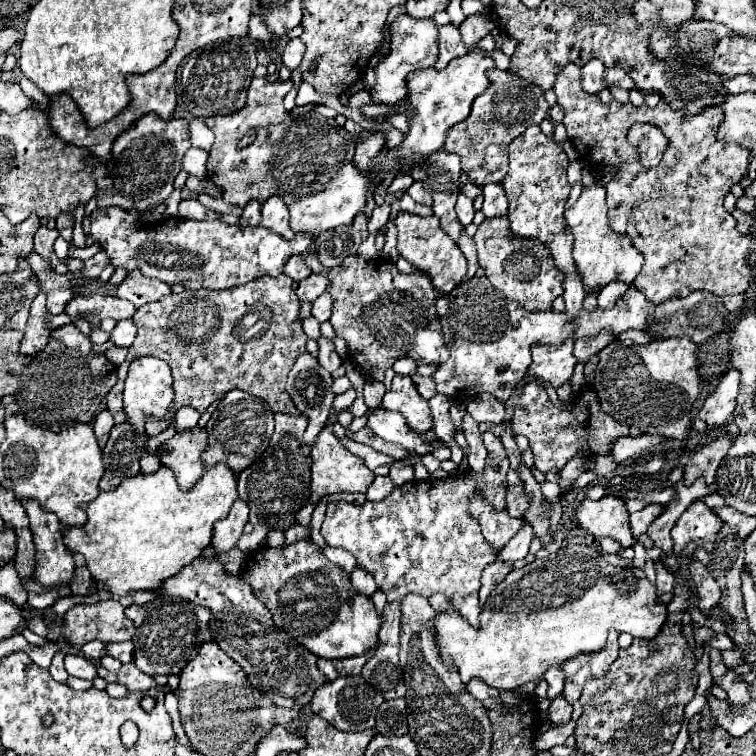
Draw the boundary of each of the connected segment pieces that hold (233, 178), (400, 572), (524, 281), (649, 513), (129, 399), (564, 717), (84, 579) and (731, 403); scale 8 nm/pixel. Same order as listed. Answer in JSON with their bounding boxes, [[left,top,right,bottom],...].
[[205,76,367,236],[321,430,509,626],[473,216,565,310],[631,504,661,548],[123,356,173,430],[547,696,571,726],[70,554,91,596],[699,368,741,428]]

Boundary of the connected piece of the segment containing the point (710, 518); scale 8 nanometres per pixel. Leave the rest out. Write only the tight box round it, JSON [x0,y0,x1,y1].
[671,500,723,556]

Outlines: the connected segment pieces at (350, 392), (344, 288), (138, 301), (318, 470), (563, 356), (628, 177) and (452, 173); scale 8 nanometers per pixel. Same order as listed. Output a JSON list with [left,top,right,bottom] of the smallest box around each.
[[333,388,356,414],[304,254,443,382],[117,270,171,308],[311,426,375,502],[529,338,575,388],[553,64,753,304],[411,152,463,242]]

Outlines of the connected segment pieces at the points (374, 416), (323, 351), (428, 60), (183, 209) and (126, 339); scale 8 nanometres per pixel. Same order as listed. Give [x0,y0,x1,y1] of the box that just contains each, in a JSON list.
[[369,410,435,456],[317,336,341,372],[371,14,439,104],[179,198,221,220],[111,320,137,346]]

